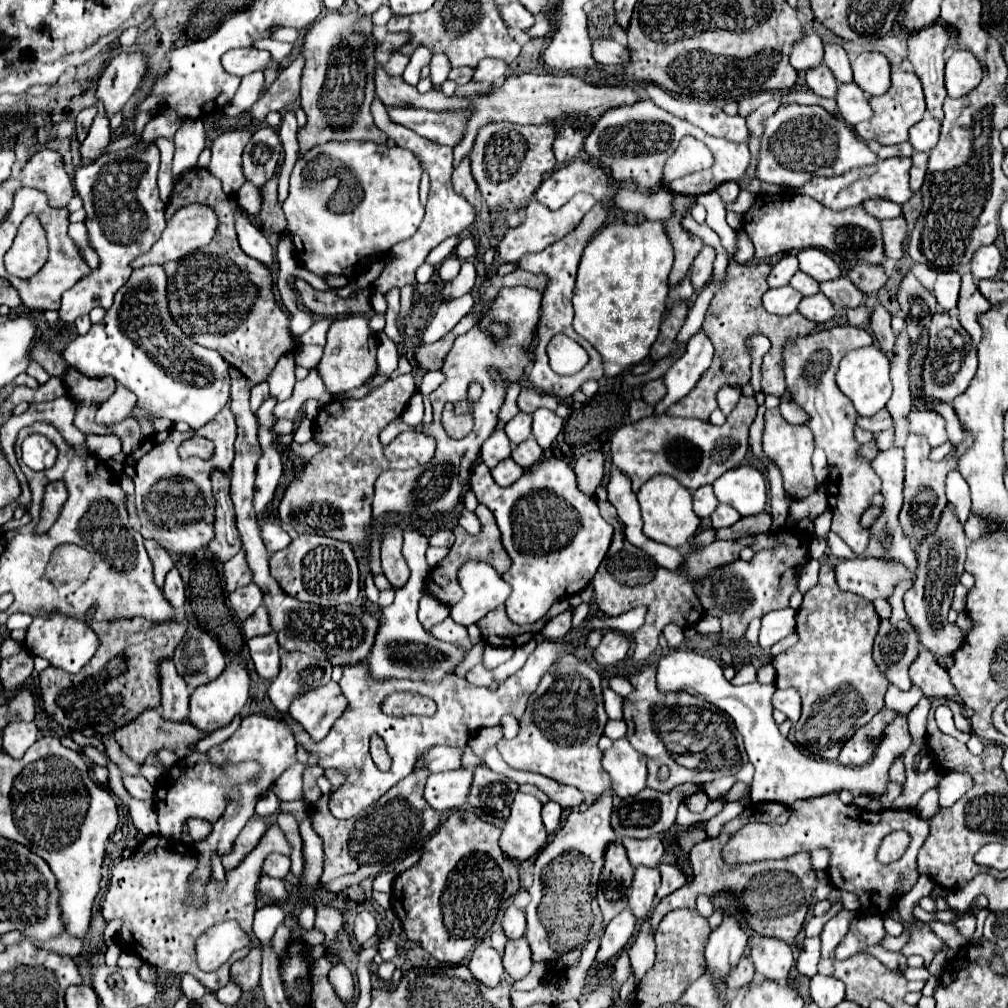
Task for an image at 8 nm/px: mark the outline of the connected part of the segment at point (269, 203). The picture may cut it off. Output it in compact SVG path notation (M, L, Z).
M278 177L270 179L262 189L264 189L264 203L262 203L262 213L254 223L262 232L282 234L286 231L286 219L282 209L276 205L276 187L278 187Z

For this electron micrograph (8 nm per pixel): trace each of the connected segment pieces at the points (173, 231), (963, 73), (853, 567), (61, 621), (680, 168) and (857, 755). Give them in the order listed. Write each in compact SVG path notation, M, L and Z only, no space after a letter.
M196 203L188 205L188 207L180 209L178 213L174 213L172 221L168 221L158 243L154 243L154 247L148 253L140 255L132 267L136 269L136 267L144 267L144 265L164 265L168 261L176 261L176 259L208 245L210 239L214 237L214 231L216 231L216 215L212 213L212 209L208 209L204 205L196 205Z
M954 49L946 61L946 91L948 97L962 97L972 91L982 79L982 67L968 49Z
M878 559L864 561L840 561L834 565L836 583L842 591L856 593L868 601L878 597L886 599L892 593L892 587L908 575L900 563L888 563Z
M52 611L46 617L40 617L40 615L34 617L32 625L28 627L24 645L32 655L46 657L54 667L64 669L68 673L78 673L90 661L92 653L96 653L96 649L100 645L100 637L94 631L86 629L86 625L80 619Z
M684 137L664 165L660 187L666 187L668 183L672 183L678 177L708 169L712 165L714 165L714 157L712 157L710 149L694 137Z
M880 709L874 719L870 723L866 723L864 727L860 727L844 745L838 757L838 763L848 765L848 767L858 767L868 763L868 759L872 757L872 751L876 747L876 743L880 741L880 735L884 731L884 727L896 717L894 711L890 709Z

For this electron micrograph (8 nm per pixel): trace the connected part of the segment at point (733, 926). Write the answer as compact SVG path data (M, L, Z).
M728 913L724 915L722 923L710 933L706 945L706 965L718 973L724 981L726 973L738 963L748 943L748 935L740 927L738 919Z

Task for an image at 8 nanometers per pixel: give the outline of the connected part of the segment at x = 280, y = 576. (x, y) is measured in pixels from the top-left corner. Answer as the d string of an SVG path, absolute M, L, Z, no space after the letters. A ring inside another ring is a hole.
M298 535L284 551L270 557L270 575L278 581L282 591L294 599L316 603L320 607L334 607L352 603L358 597L358 563L348 543L320 535Z

